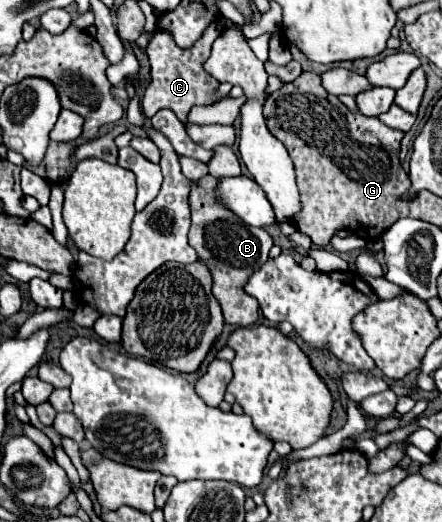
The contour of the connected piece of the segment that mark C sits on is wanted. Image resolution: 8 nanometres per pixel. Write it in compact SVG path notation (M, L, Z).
M219 21L219 25L211 25L205 37L201 37L201 41L197 41L191 49L179 49L175 41L167 37L167 33L155 31L155 37L147 45L147 57L151 63L151 85L145 89L141 101L145 117L153 117L159 109L171 109L183 123L187 123L187 113L193 105L215 103L213 89L219 85L219 81L203 69L203 61L207 61L207 57L210 56L213 41L221 35L223 27L225 21Z

